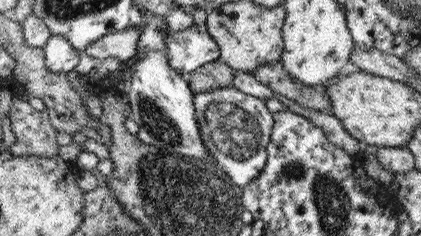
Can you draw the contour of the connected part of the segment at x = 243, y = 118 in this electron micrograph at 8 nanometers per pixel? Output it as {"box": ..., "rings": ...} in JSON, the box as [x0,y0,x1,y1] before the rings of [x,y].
{"box":[193,85,273,188],"rings":[[[230,85],[193,93],[193,108],[202,144],[231,182],[242,188],[257,178],[265,166],[273,122],[264,101],[239,92]]]}

